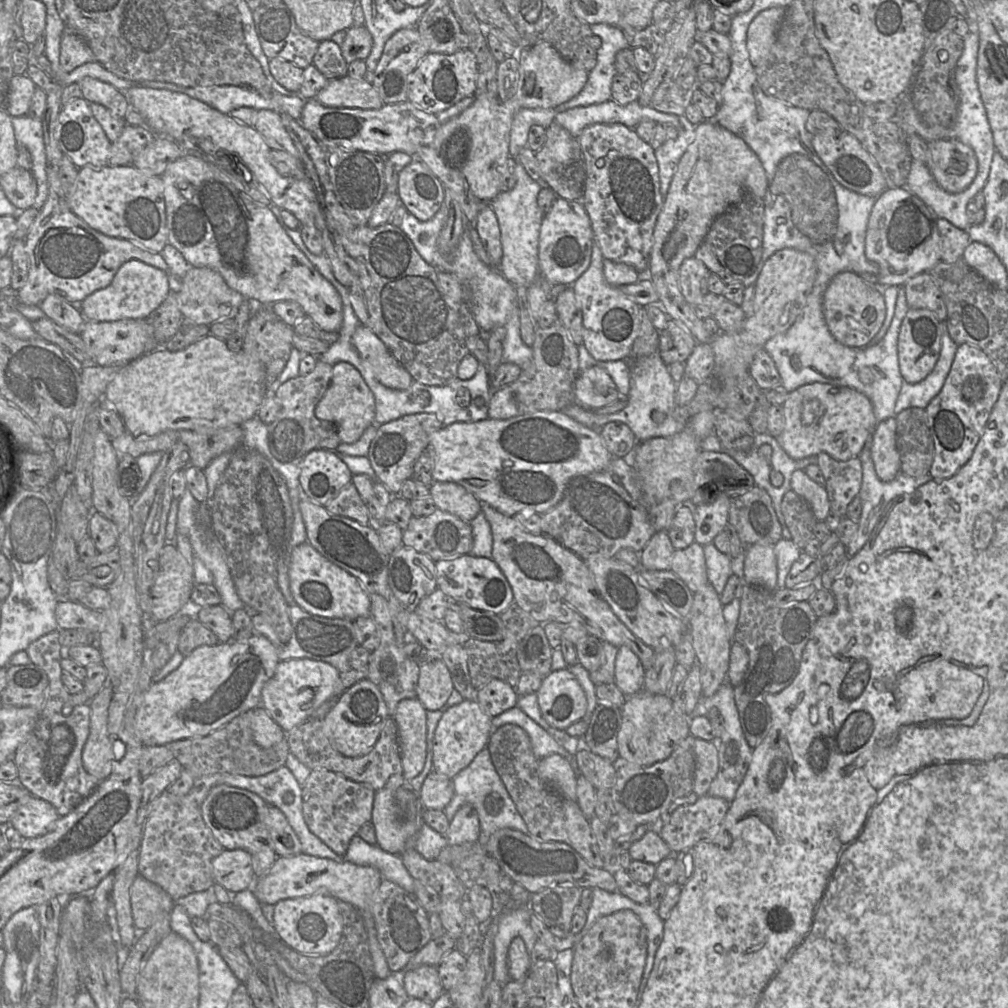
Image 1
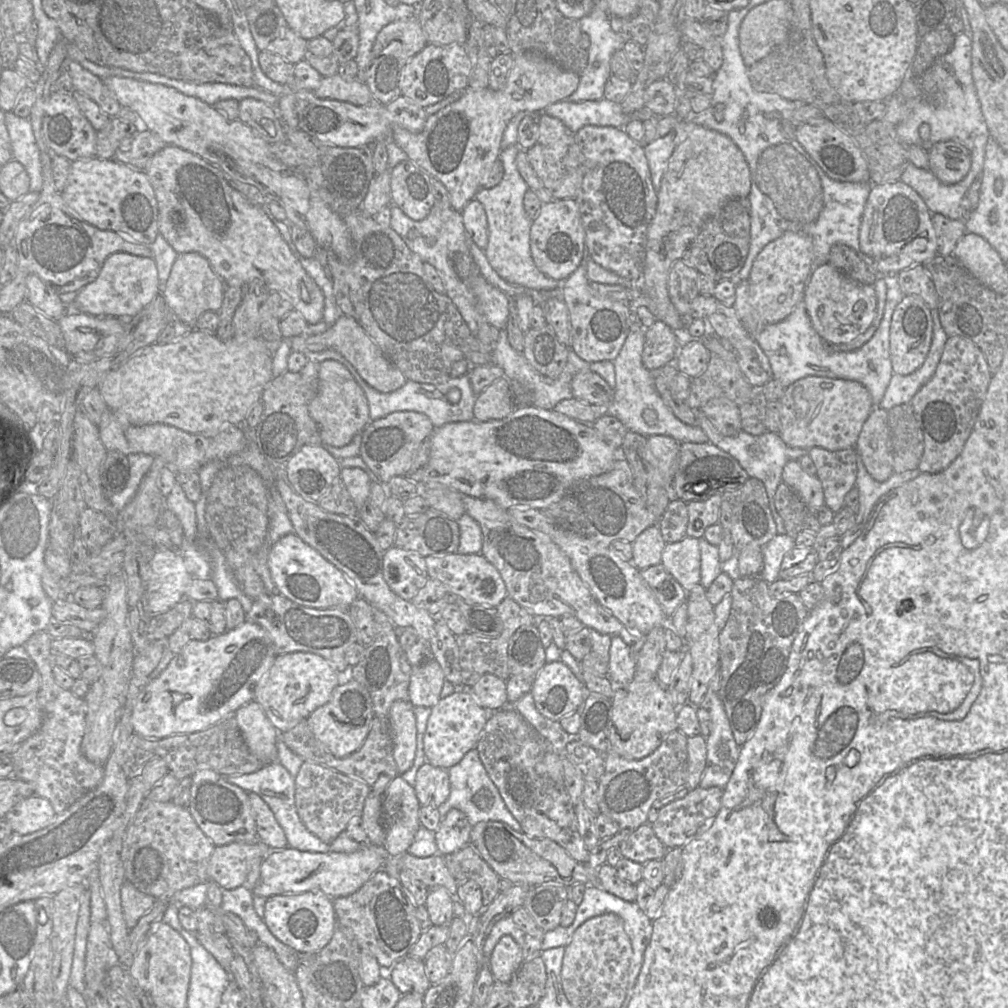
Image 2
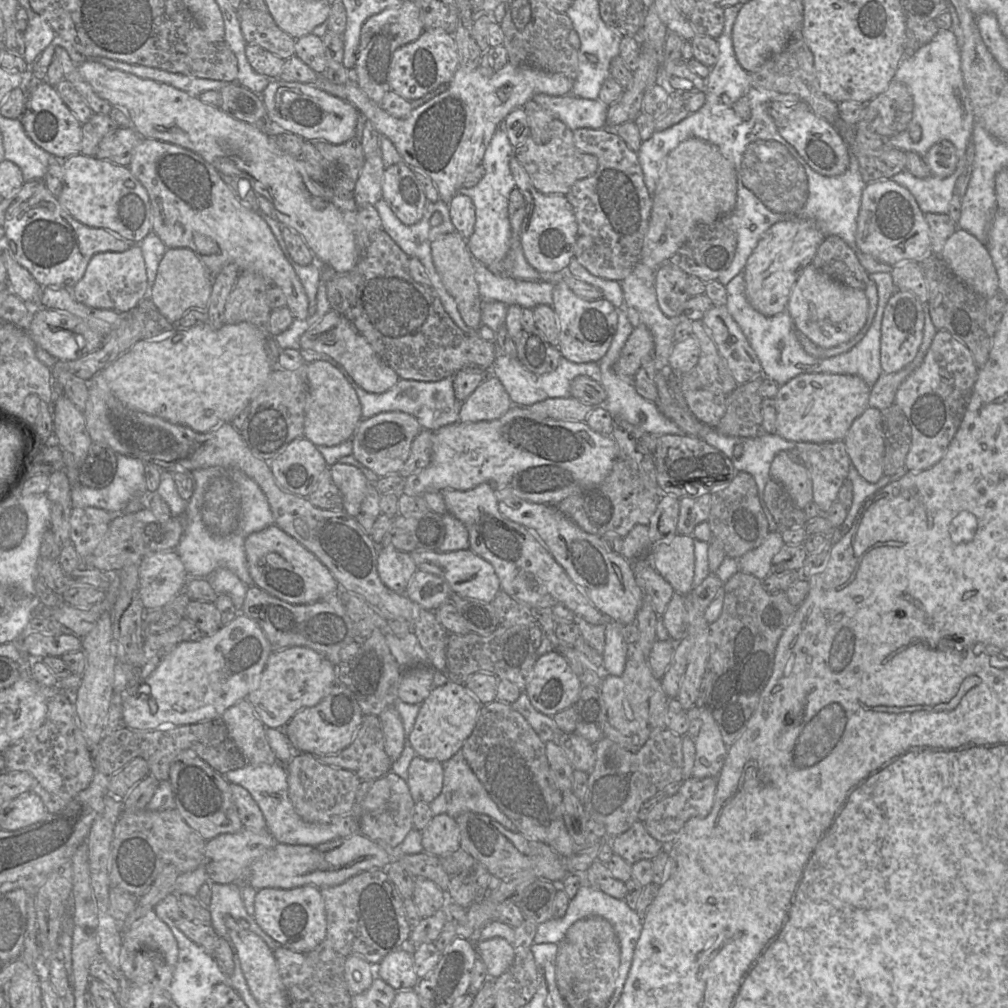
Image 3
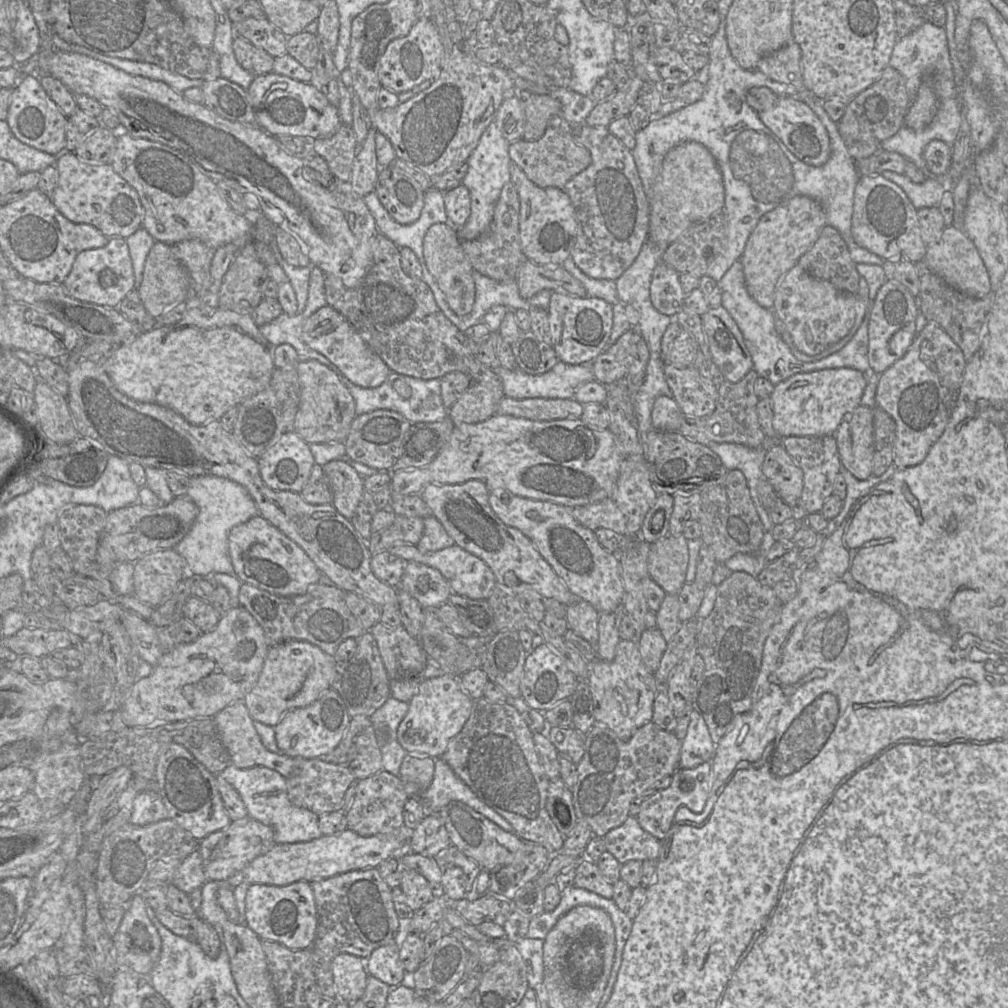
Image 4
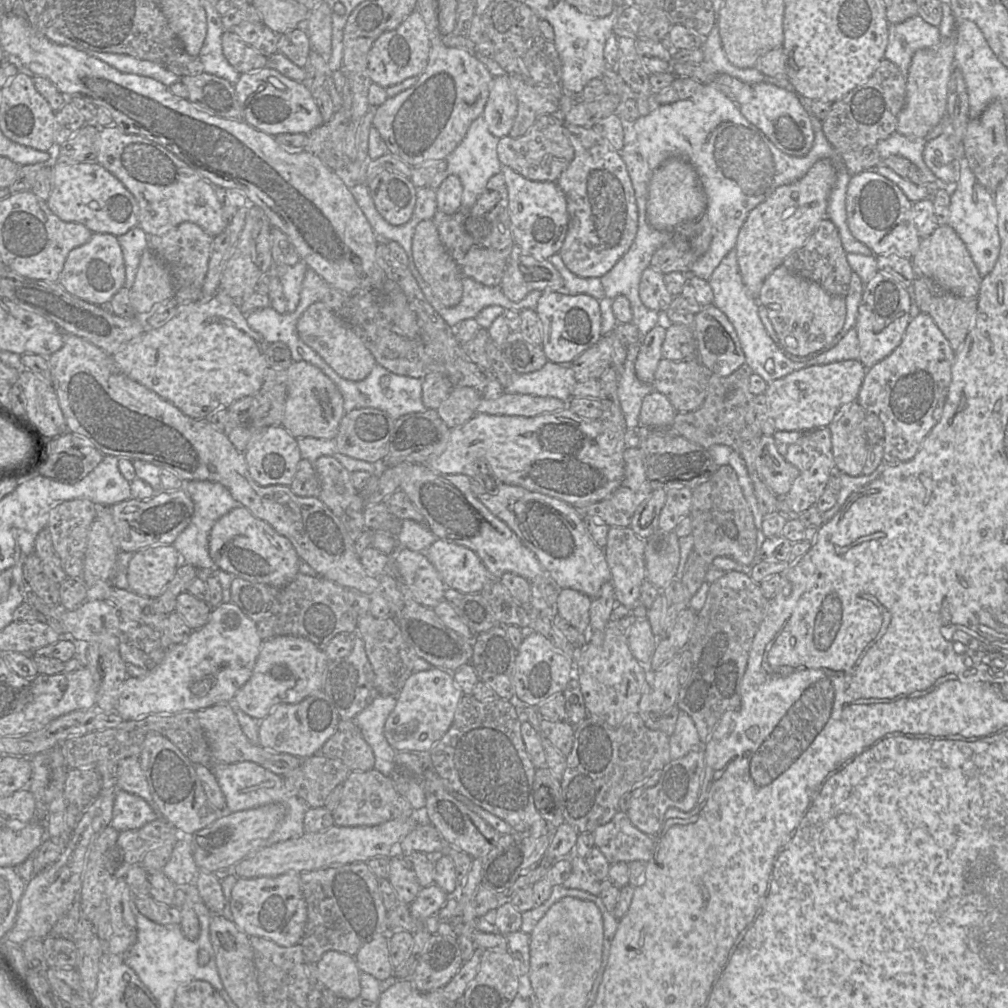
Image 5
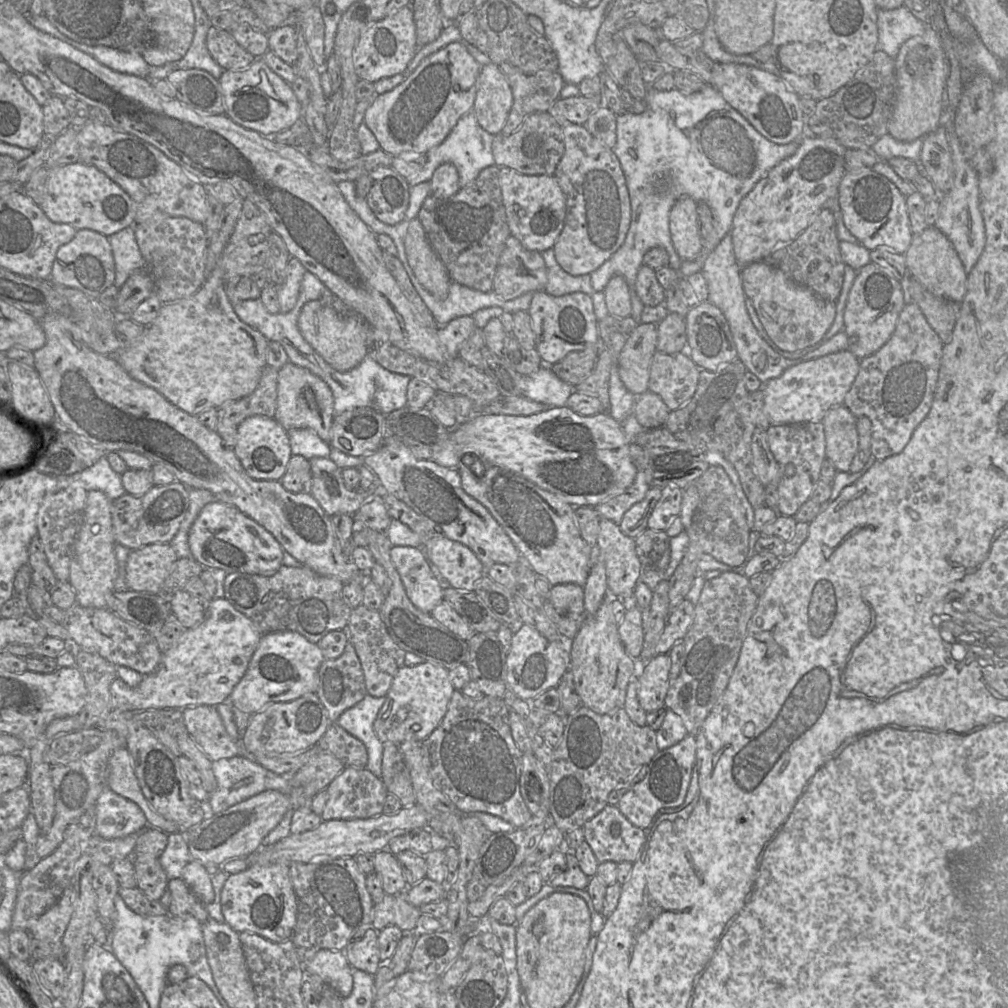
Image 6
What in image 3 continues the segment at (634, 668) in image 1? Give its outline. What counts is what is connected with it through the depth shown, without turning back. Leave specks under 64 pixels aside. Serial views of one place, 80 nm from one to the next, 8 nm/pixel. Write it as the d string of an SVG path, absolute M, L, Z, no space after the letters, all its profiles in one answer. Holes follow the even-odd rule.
M607 619L605 625L605 647L603 656L604 674L620 676L625 669L629 645L623 639L616 621Z

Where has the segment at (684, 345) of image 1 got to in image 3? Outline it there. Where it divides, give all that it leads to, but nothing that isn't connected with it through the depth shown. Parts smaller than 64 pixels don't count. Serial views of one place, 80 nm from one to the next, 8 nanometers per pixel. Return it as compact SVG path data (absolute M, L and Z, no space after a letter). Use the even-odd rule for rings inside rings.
M640 325L629 335L613 370L623 378L632 378L650 356L654 357L653 337L646 326Z

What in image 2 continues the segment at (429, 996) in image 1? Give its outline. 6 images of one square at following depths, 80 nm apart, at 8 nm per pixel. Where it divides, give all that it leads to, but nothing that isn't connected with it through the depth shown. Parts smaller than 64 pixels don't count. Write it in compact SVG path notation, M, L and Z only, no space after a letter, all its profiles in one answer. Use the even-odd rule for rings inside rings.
M405 956L391 968L390 980L403 994L419 994L423 996L432 983L425 974L423 961Z

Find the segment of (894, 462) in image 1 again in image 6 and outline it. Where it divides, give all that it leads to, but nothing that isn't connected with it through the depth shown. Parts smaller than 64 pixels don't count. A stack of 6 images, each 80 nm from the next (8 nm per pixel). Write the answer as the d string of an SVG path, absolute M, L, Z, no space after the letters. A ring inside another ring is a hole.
M844 405L831 409L823 418L826 458L838 471L847 472L858 451L857 419Z

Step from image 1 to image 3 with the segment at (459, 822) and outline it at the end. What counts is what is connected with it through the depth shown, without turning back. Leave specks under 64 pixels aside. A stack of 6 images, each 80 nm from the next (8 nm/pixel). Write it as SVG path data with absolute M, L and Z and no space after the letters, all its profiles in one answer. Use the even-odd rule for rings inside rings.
M441 814L434 816L421 831L423 852L441 857L460 848L460 830L456 819Z

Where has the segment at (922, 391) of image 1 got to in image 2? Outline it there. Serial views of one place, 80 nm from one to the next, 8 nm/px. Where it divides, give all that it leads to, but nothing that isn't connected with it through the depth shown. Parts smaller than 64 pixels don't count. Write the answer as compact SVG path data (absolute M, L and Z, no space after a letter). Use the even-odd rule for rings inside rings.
M931 310L931 314L933 321L932 342L923 365L909 375L894 373L878 407L890 410L901 404L909 404L918 390L933 376L948 335L940 323L937 310Z

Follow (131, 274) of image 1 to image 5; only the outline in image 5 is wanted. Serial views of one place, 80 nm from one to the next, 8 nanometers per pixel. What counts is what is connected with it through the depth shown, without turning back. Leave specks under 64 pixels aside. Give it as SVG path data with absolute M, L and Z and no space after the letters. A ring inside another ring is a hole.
M93 233L87 243L71 250L58 283L71 295L108 309L110 300L125 283L125 264L117 237Z

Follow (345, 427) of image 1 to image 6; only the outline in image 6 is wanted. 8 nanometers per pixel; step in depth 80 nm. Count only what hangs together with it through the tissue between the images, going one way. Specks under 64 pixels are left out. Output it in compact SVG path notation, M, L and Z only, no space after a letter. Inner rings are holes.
M287 363L278 371L277 407L274 420L284 430L311 429L325 442L330 443L330 430L334 413L334 399L329 386L309 370Z

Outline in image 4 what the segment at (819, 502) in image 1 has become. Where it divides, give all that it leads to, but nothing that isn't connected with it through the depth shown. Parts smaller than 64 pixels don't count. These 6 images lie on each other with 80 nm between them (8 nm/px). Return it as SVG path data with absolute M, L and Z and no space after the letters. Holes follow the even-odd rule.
M781 444L768 450L762 471L766 480L789 506L799 506L804 474Z

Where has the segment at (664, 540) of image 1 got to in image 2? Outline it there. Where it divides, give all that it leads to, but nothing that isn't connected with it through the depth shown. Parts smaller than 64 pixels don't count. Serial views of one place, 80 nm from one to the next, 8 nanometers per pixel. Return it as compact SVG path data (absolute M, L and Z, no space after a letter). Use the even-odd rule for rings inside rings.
M657 525L645 529L632 543L631 563L638 570L661 565L662 552L666 544Z

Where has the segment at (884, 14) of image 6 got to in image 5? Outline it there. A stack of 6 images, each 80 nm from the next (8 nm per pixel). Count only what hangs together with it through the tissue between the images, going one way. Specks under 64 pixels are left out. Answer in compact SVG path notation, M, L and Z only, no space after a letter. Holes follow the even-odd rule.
M919 16L890 24L885 58L907 75L915 52L935 46L941 39L939 27L930 25Z

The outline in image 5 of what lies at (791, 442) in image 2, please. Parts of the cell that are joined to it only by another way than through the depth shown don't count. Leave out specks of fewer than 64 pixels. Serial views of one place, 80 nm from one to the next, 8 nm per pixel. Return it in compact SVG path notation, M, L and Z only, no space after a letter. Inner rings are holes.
M860 360L813 365L774 380L764 393L776 430L807 431L829 427L838 411L856 402L867 367Z

